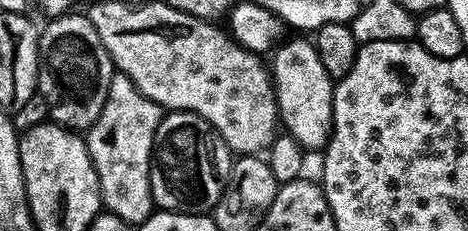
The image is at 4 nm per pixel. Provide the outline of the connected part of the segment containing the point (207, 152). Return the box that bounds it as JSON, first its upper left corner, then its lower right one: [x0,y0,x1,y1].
[151,112,232,214]

